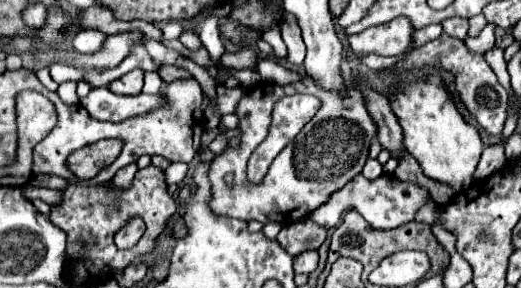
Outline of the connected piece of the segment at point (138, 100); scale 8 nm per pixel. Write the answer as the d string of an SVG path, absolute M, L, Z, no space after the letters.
M98 87L88 93L88 97L80 99L80 105L90 113L90 117L98 121L124 121L142 113L148 113L154 107L160 107L164 103L164 95L116 95L108 87Z

